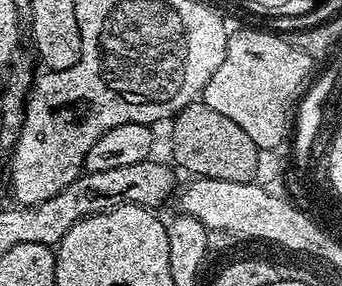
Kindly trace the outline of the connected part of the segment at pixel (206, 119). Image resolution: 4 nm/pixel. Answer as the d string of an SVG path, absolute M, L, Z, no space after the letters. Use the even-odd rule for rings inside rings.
M194 102L172 117L172 124L172 163L178 169L186 168L193 172L189 174L198 177L205 172L247 172L256 168L259 150L255 142L251 142L251 137L236 122L231 122L227 114L219 114L219 110L211 110L211 106L203 102Z

